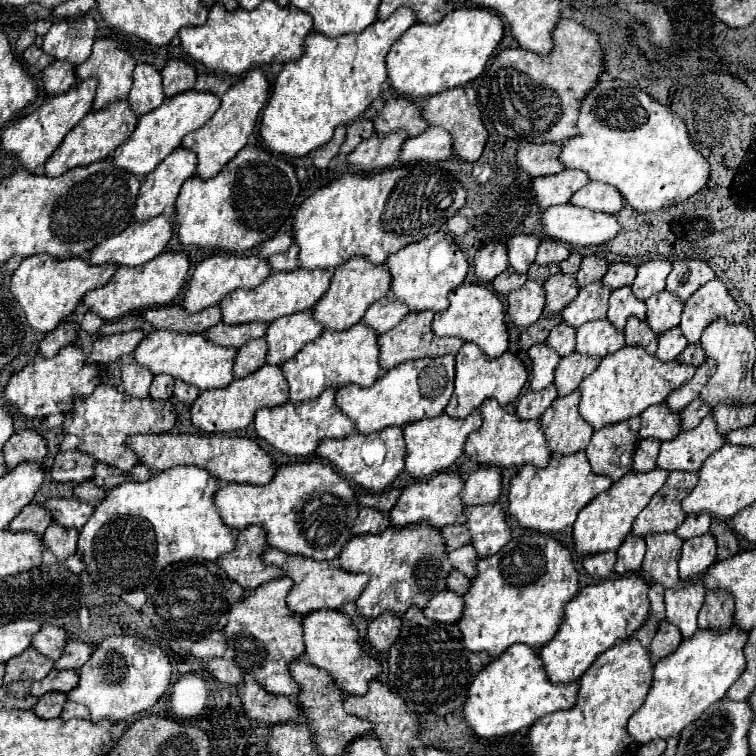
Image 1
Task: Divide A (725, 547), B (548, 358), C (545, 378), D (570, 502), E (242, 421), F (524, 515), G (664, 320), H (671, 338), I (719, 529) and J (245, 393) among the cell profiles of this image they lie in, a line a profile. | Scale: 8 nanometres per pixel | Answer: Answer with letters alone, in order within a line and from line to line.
A I
B C
D F
E J
G
H

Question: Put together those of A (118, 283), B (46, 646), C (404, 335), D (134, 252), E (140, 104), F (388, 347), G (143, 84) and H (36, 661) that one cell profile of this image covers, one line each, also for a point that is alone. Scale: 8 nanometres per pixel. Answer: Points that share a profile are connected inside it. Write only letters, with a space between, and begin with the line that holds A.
A
B
C F
D
E G
H

